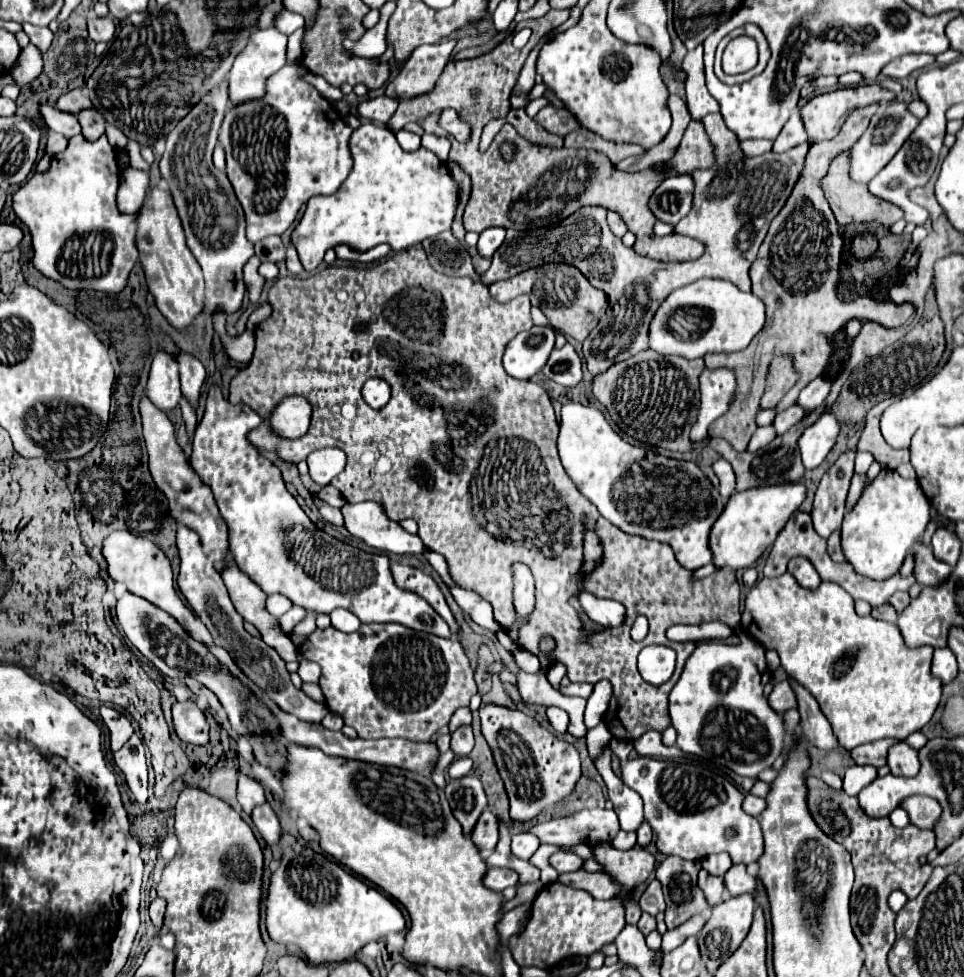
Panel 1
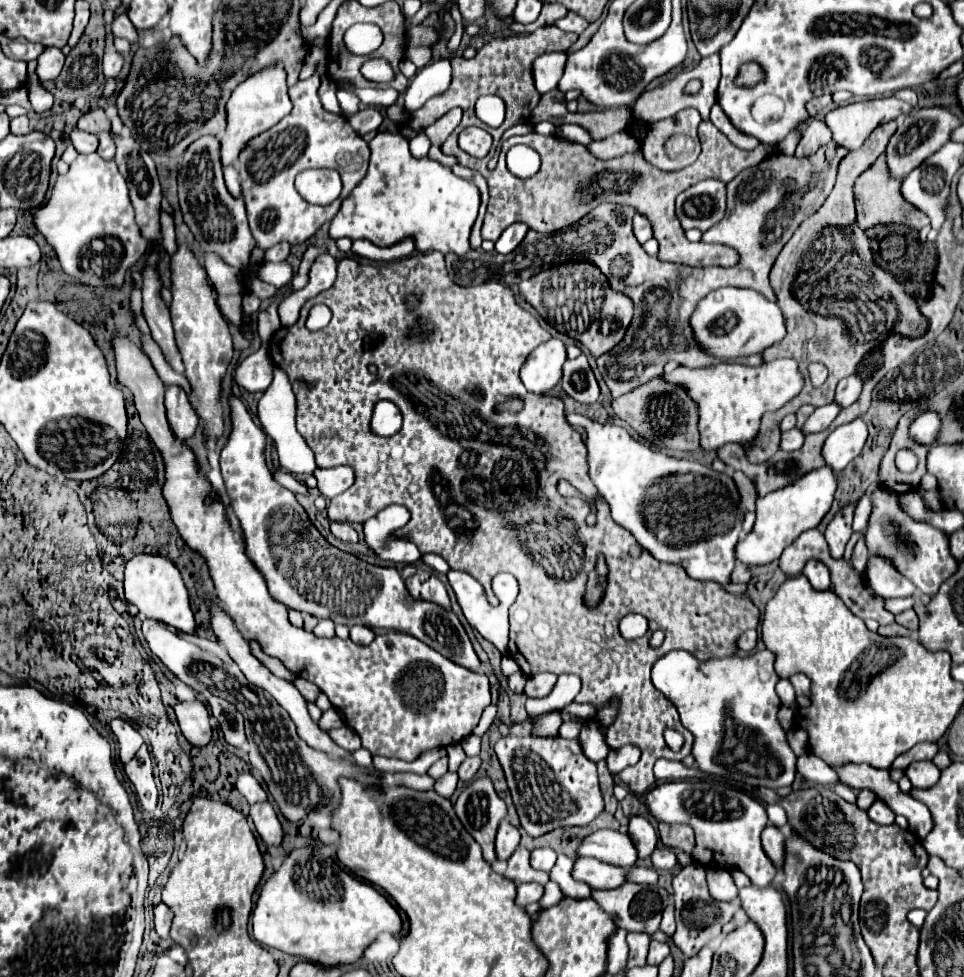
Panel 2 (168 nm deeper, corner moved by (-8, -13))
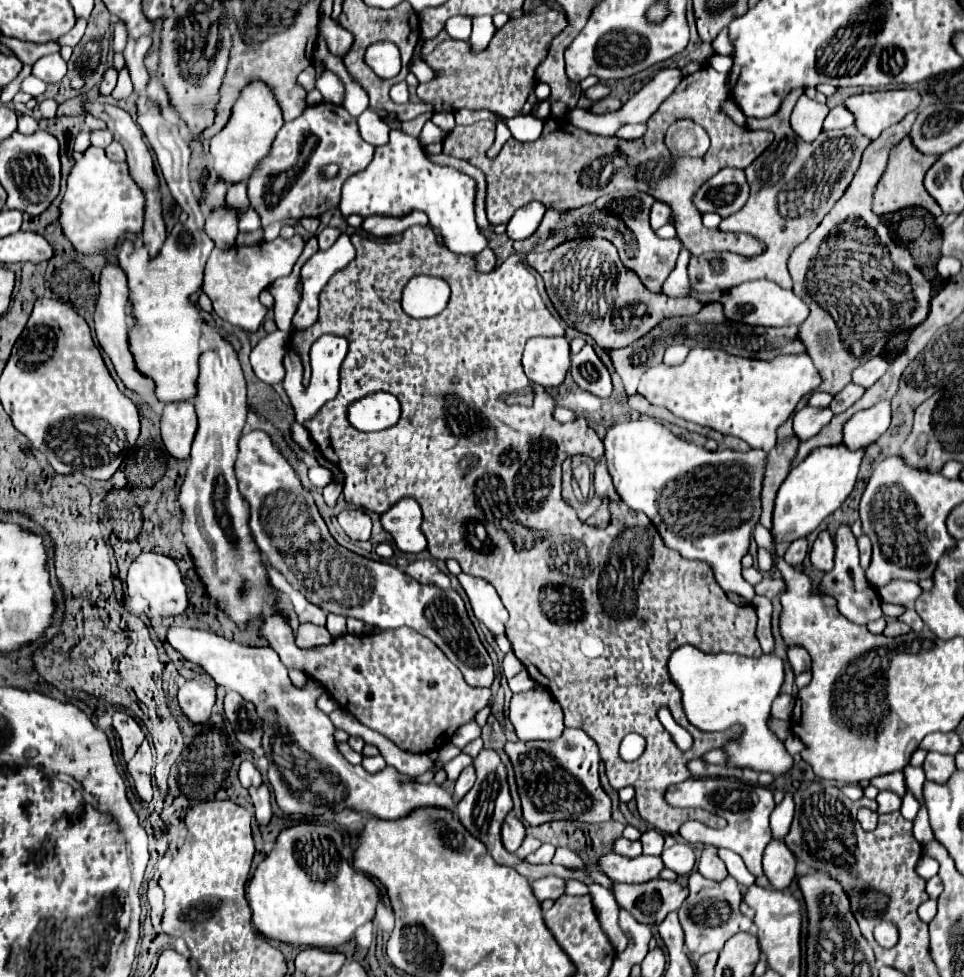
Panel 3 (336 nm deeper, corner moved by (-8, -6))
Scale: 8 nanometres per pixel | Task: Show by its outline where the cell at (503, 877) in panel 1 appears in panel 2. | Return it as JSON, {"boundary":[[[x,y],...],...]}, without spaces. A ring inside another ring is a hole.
{"boundary":[[[518,884],[518,896],[516,896],[516,904],[520,904],[522,908],[532,904],[532,902],[538,902],[540,898],[544,896],[544,886],[540,884]]]}

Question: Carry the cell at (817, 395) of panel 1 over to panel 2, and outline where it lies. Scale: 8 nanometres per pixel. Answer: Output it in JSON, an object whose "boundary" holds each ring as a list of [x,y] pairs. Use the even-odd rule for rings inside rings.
{"boundary":[[[858,374],[844,378],[836,388],[836,402],[844,408],[854,404],[862,392],[862,386],[864,386],[864,380]]]}

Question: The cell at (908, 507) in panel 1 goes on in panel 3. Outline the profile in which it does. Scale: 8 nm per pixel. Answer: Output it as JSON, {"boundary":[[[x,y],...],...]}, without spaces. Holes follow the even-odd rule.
{"boundary":[[[894,579],[894,581],[890,581],[888,585],[880,587],[878,593],[880,593],[880,597],[882,597],[884,601],[888,601],[888,603],[910,607],[910,605],[916,601],[916,597],[922,593],[922,589],[918,587],[918,583]]]}

